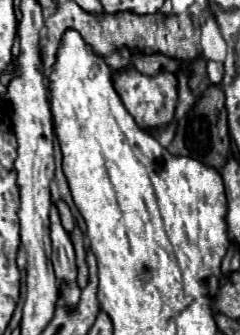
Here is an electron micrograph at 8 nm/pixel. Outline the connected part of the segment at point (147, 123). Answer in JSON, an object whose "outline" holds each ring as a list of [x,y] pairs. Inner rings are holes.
{"outline":[[[135,67],[123,68],[113,74],[113,84],[119,98],[123,100],[129,114],[135,118],[139,128],[147,132],[167,126],[173,120],[175,106],[177,106],[177,76],[171,72],[159,72],[150,77],[139,72]]]}

